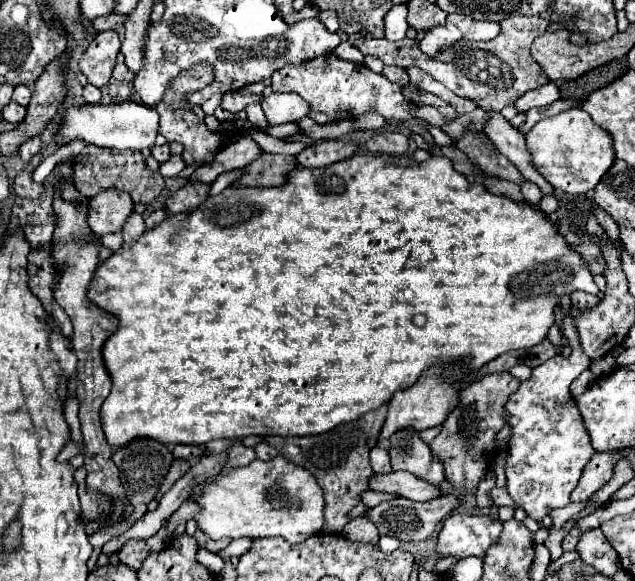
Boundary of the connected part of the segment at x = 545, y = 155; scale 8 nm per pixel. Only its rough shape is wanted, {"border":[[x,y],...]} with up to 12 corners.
{"border":[[580,107],[524,137],[554,189],[588,193],[614,163],[612,139]]}

